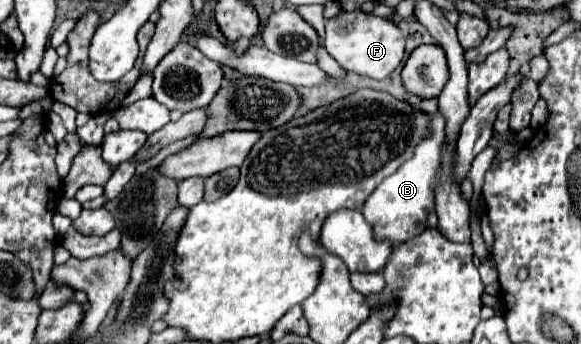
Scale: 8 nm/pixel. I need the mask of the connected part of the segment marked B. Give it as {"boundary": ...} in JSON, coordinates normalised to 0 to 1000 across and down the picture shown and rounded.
{"boundary":[[[757,331],[744,337],[740,355],[744,395],[726,407],[713,453],[699,465],[675,512],[668,512],[627,587],[623,622],[644,657],[644,680],[651,692],[664,692],[671,703],[699,703],[719,686],[733,663],[733,610],[747,605],[747,529],[757,494],[757,448],[764,419],[764,343]]]}

